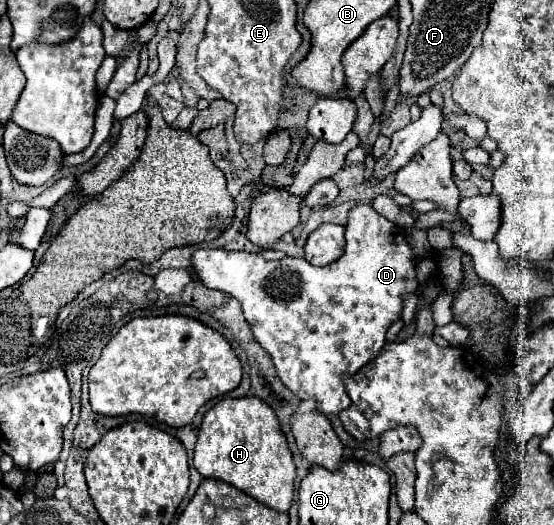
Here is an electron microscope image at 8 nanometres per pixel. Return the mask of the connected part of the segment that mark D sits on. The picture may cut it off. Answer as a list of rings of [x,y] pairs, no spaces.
[[[357,204],[355,208],[351,208],[349,212],[349,222],[345,226],[345,238],[347,238],[347,246],[345,246],[345,252],[339,260],[335,260],[333,264],[327,264],[323,268],[317,268],[317,266],[311,266],[305,258],[289,258],[285,256],[283,260],[275,260],[275,262],[267,262],[261,254],[257,252],[227,252],[227,250],[207,250],[207,248],[199,248],[193,252],[191,256],[191,268],[195,272],[195,276],[207,286],[207,288],[213,288],[213,290],[221,290],[225,294],[231,294],[233,298],[237,298],[241,302],[241,308],[243,308],[243,314],[245,314],[245,320],[249,322],[257,342],[271,354],[273,358],[273,364],[277,368],[277,374],[281,378],[281,382],[295,394],[299,396],[301,400],[313,400],[315,402],[315,408],[323,414],[339,414],[341,410],[349,408],[351,400],[345,392],[345,384],[343,384],[343,376],[353,376],[359,372],[359,368],[363,368],[367,362],[375,360],[375,356],[379,356],[383,344],[385,344],[385,332],[389,330],[389,326],[393,322],[397,322],[401,318],[401,312],[403,312],[403,302],[405,302],[405,296],[409,294],[415,294],[419,290],[421,284],[429,282],[438,271],[437,264],[434,263],[436,254],[429,254],[425,256],[415,256],[407,238],[405,238],[405,230],[399,228],[397,224],[393,224],[391,220],[387,220],[385,216],[381,216],[379,212],[373,210],[371,204]]]

